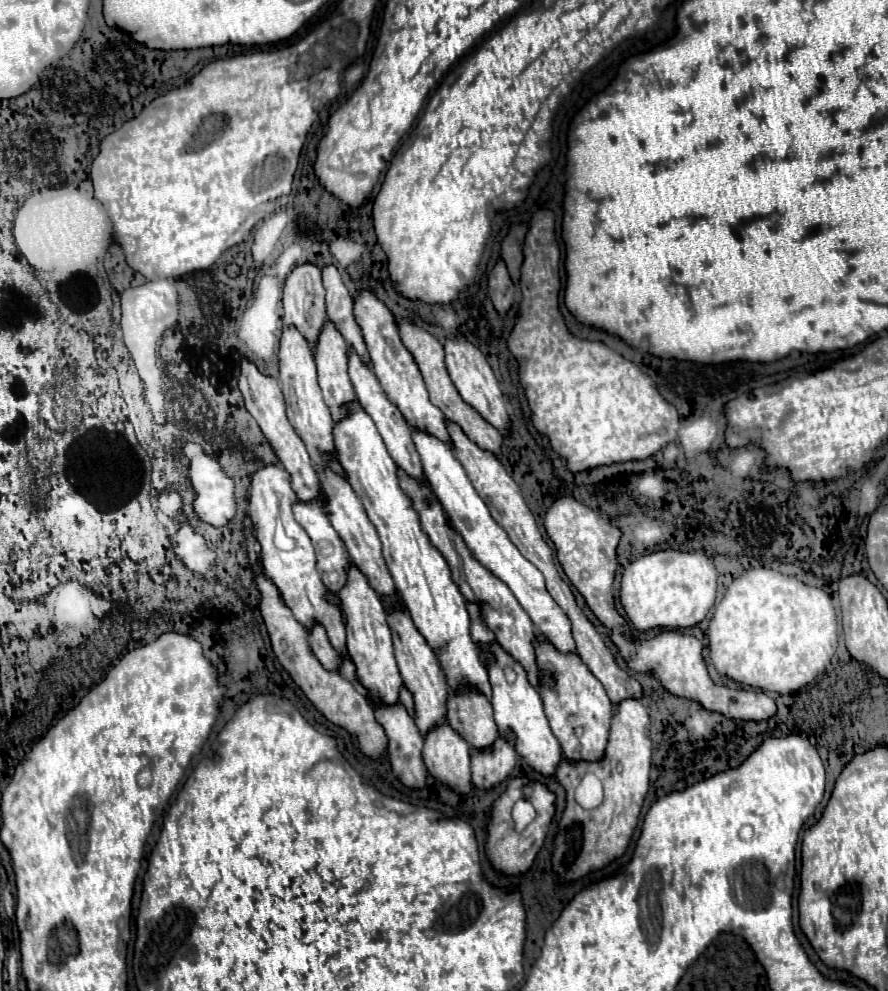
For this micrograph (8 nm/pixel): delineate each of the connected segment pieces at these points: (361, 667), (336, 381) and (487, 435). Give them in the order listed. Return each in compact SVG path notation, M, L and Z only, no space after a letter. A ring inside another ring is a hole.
M351 566L347 584L339 592L339 598L341 598L343 614L347 618L347 654L355 664L357 670L355 674L359 684L363 684L363 688L367 688L367 696L375 696L379 704L397 704L403 680L395 662L391 630L387 628L385 608L379 596L367 584L367 578L355 566Z
M327 322L327 328L319 332L319 344L315 344L313 356L317 362L323 398L337 422L345 412L345 404L355 400L355 392L347 376L347 342L339 336L335 324Z
M399 320L399 336L403 340L403 344L407 346L407 350L413 354L421 374L423 374L423 380L425 380L425 386L427 386L427 392L429 392L429 398L431 402L445 414L447 420L459 424L463 428L463 432L473 440L477 442L481 448L485 450L491 450L493 454L499 454L501 450L501 434L491 426L487 424L487 420L483 420L483 416L479 416L479 412L475 412L475 408L471 408L457 392L457 388L453 386L451 378L449 378L449 372L445 368L445 360L443 360L443 346L441 342L431 336L425 328L419 328L417 324L409 322L409 320Z

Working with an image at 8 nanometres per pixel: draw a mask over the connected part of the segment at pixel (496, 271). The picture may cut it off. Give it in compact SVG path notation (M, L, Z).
M503 260L495 262L493 270L489 272L489 282L487 284L489 284L489 298L491 298L493 306L495 306L495 310L499 314L505 314L513 304L515 284L511 282Z

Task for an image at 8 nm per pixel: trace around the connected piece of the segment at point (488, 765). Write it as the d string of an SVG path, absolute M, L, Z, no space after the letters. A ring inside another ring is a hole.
M497 738L493 752L477 752L471 750L471 772L475 788L495 788L503 780L507 780L515 768L517 754L509 742L509 738Z

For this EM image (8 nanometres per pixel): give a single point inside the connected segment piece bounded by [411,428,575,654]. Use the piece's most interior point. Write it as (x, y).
(486, 539)

